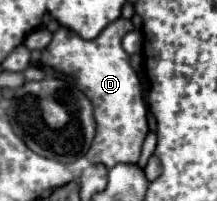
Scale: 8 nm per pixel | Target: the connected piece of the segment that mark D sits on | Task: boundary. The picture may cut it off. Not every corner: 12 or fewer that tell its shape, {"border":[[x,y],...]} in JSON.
{"border":[[130,19],[86,41],[60,27],[40,57],[94,105],[92,165],[138,163],[142,87]]}

